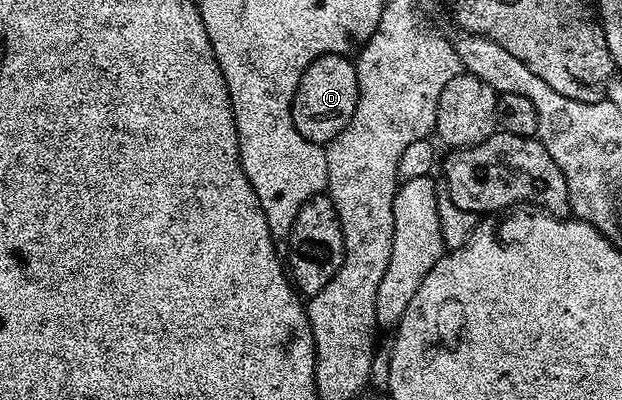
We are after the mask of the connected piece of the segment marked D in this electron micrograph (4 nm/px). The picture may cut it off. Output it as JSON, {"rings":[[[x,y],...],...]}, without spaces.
{"rings":[[[322,55],[313,59],[300,77],[300,85],[292,101],[292,121],[300,137],[325,145],[341,133],[348,121],[352,121],[357,100],[357,66],[345,55]]]}

